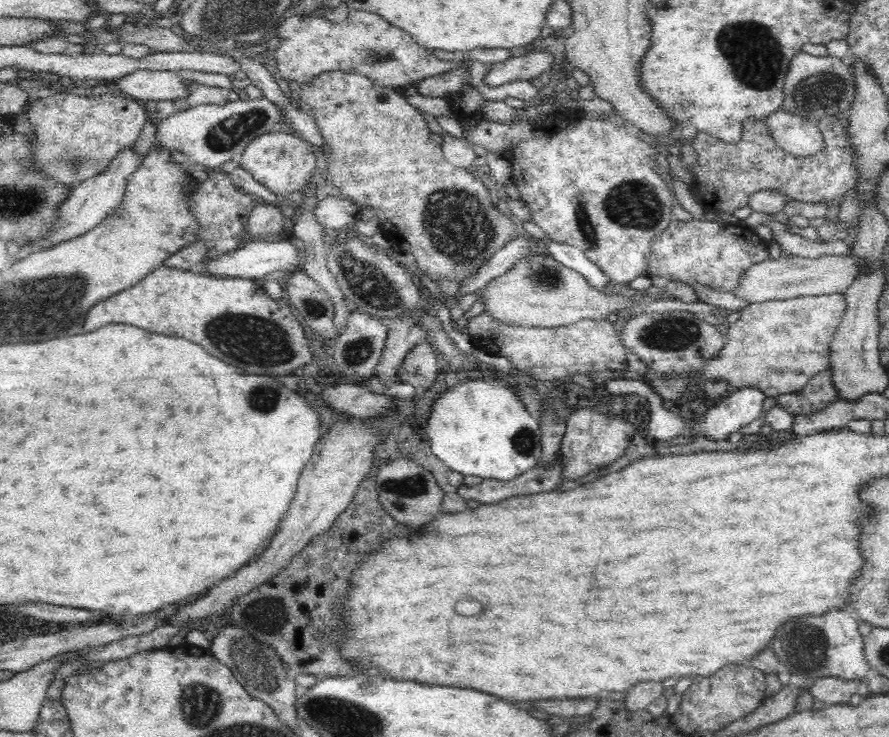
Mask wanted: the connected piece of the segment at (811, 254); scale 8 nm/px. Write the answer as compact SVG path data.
M752 212L741 224L750 229L755 229L758 224L768 226L773 232L773 242L778 243L792 256L814 259L822 258L822 256L846 256L848 252L851 252L848 244L840 239L827 242L813 241L790 232L787 230L789 222L778 222L773 216L764 212Z

